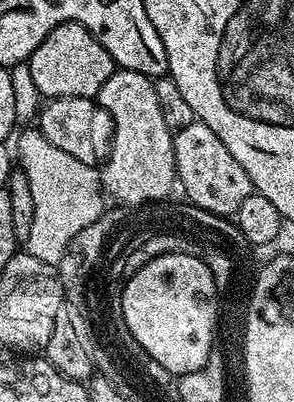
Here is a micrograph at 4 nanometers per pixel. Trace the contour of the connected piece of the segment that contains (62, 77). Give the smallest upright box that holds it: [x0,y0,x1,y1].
[27,21,115,99]

